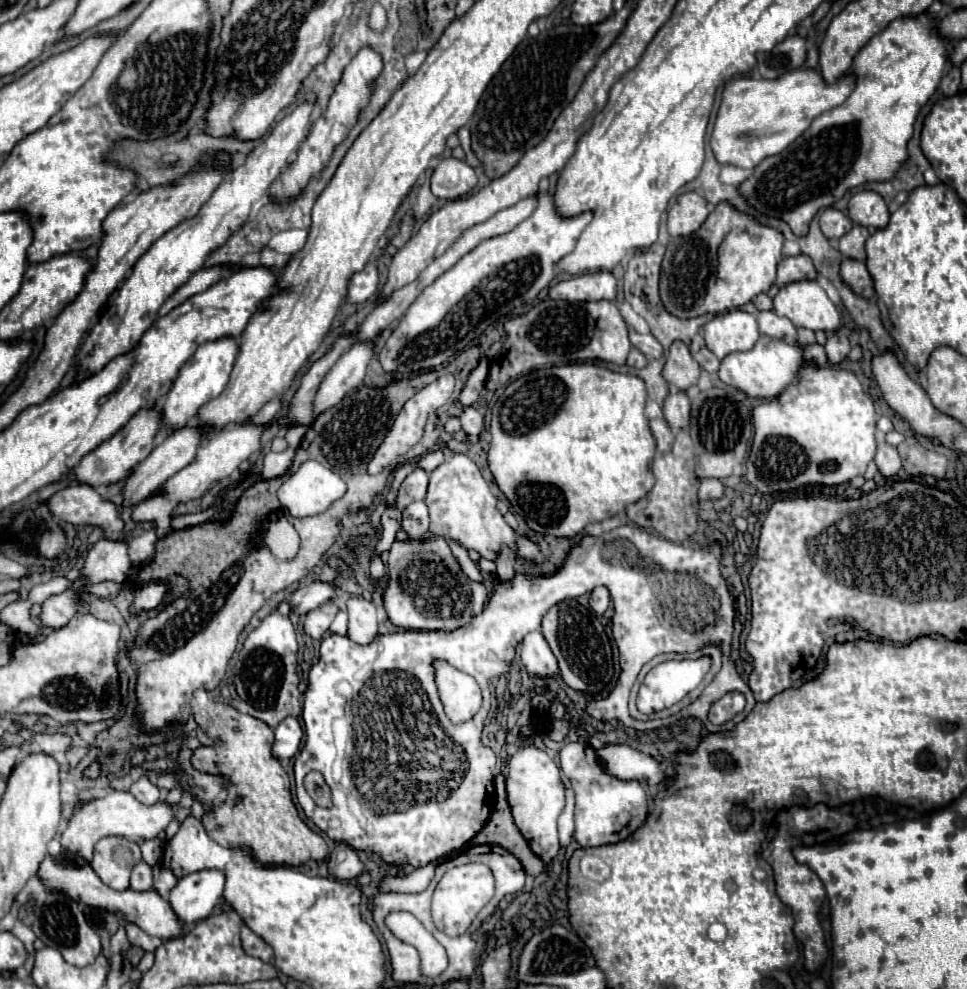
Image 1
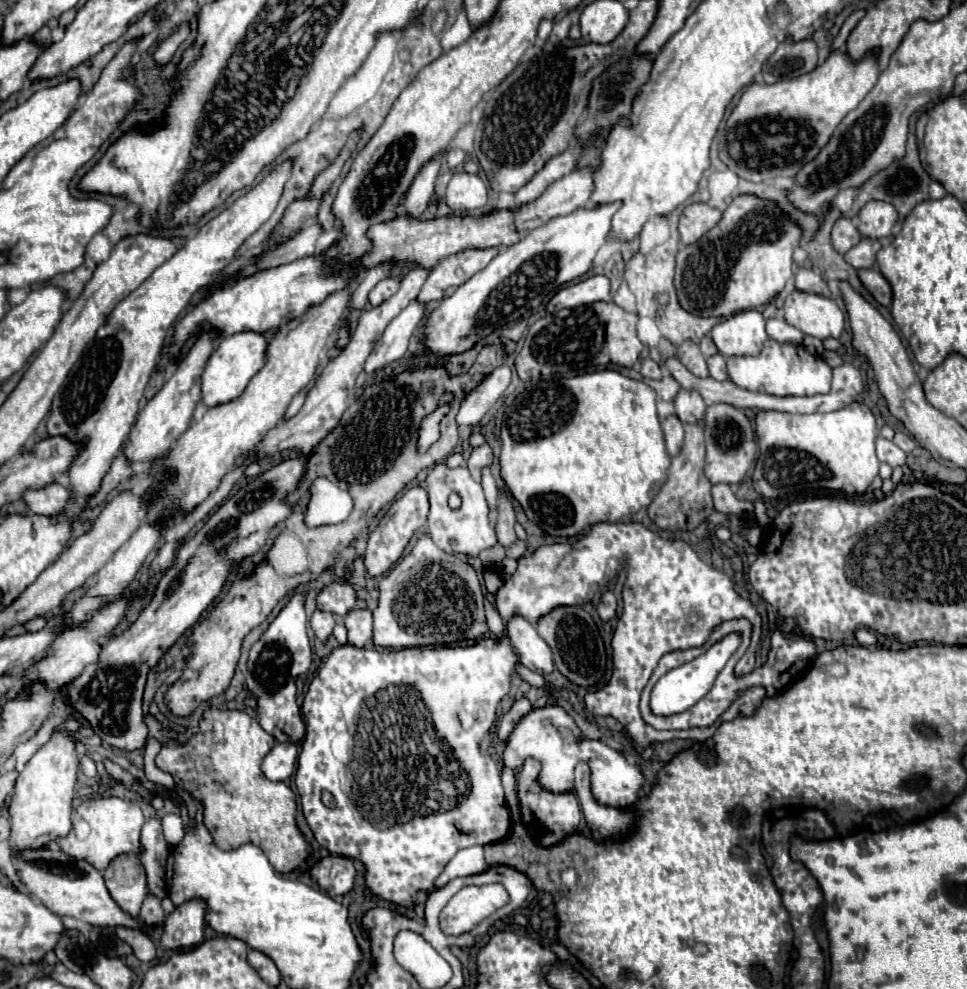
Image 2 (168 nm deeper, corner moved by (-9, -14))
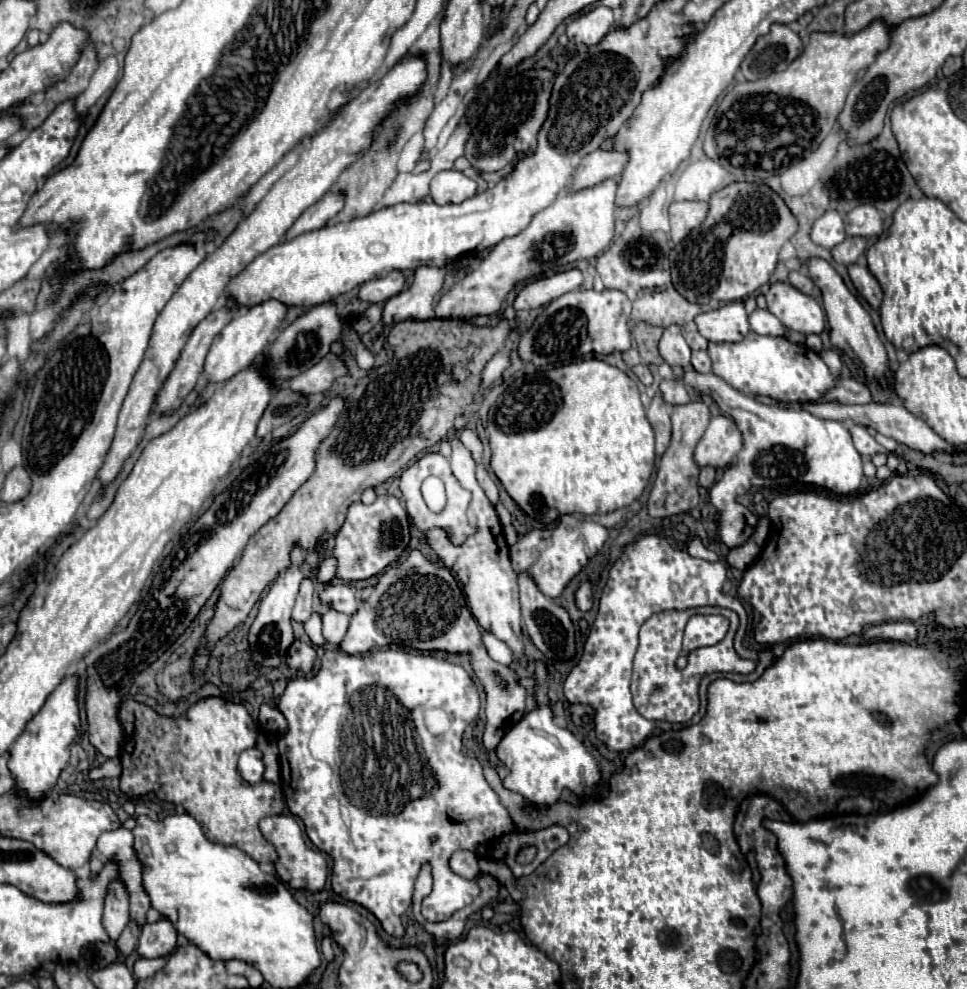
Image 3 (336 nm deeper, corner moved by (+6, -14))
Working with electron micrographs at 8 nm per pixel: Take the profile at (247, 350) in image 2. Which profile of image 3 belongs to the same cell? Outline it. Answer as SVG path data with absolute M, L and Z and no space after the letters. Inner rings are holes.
M269 299L265 303L259 303L259 305L253 305L253 307L247 307L243 311L239 311L231 321L229 325L215 337L209 353L207 353L207 359L205 359L205 375L207 375L207 381L209 383L223 383L227 379L231 379L233 375L237 375L237 371L243 371L245 367L251 365L251 361L261 355L269 341L271 341L271 335L279 329L279 325L283 323L285 315L287 315L287 305L277 301L277 299Z

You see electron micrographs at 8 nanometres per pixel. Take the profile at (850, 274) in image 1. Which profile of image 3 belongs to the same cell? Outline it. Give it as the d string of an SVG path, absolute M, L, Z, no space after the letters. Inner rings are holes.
M853 263L849 265L849 277L855 285L855 289L859 291L859 295L873 307L879 309L881 301L883 301L883 289L877 283L877 279L871 275L871 271L867 269L867 265L863 263Z

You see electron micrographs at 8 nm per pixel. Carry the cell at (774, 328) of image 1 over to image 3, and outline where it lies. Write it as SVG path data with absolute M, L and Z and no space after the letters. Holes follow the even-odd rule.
M755 309L749 317L751 329L759 335L775 335L781 337L785 333L785 327L781 325L781 321L767 309Z

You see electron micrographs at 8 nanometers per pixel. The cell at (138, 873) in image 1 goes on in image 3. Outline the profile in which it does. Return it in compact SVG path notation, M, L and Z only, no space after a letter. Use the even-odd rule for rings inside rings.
M133 921L125 927L125 931L121 933L121 937L117 939L117 949L119 949L119 953L121 953L123 957L131 955L131 951L133 951L135 945L137 945L139 933L141 933L141 929L139 929L139 925L135 925Z

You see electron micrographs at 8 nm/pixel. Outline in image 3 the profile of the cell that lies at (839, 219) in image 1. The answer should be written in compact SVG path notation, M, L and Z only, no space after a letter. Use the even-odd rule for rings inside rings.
M827 211L825 215L821 215L811 229L811 239L825 247L825 249L833 249L835 245L839 245L845 239L845 225L843 225L843 217L837 211Z

